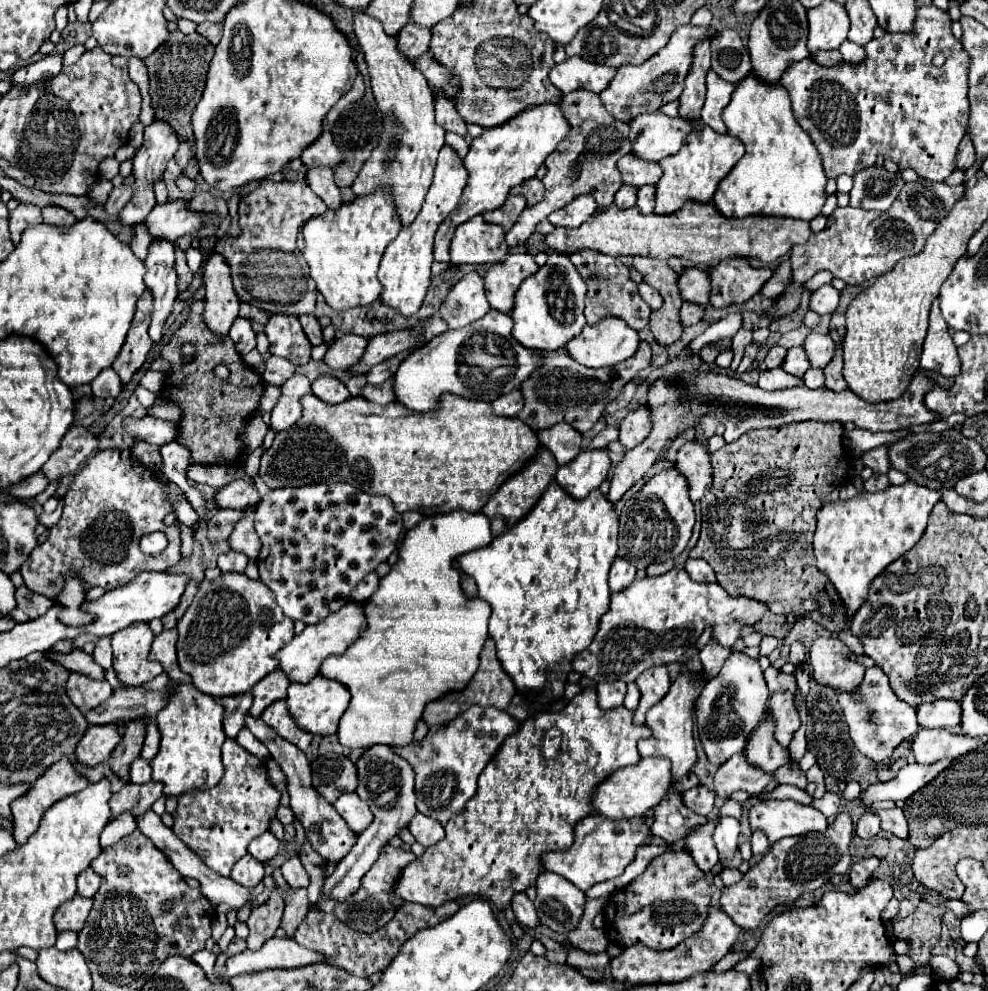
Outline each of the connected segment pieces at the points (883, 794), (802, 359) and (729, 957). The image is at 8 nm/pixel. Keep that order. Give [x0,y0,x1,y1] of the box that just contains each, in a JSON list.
[[859,761,951,807],[781,347,809,375],[713,951,745,971]]

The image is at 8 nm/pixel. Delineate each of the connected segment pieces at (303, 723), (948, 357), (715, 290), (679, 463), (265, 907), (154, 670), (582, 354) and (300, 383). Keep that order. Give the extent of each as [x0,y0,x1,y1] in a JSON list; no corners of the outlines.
[[287,675,349,735],[921,299,961,377],[707,257,773,307],[675,441,713,501],[247,869,291,951],[111,623,163,685],[565,317,641,367],[271,375,311,431]]

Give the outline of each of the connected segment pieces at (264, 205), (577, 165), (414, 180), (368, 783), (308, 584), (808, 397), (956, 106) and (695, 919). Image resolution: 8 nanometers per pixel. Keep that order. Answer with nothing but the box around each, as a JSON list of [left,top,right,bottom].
[[215,181,327,275],[505,91,631,247],[353,9,445,225],[323,745,417,899],[255,483,403,625],[607,371,937,503],[779,3,971,181],[603,851,711,951]]

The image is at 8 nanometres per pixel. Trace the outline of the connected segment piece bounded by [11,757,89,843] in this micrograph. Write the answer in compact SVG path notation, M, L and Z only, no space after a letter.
M63 757L61 761L53 763L43 775L39 775L31 785L29 789L17 797L13 803L11 803L11 811L13 811L13 819L15 819L15 829L13 829L13 837L17 843L25 843L27 837L31 833L37 831L39 827L39 821L41 821L41 815L47 807L51 807L55 801L67 797L67 795L73 795L73 793L79 793L81 789L85 789L89 785L89 781L75 771L73 763L69 761L69 757Z

